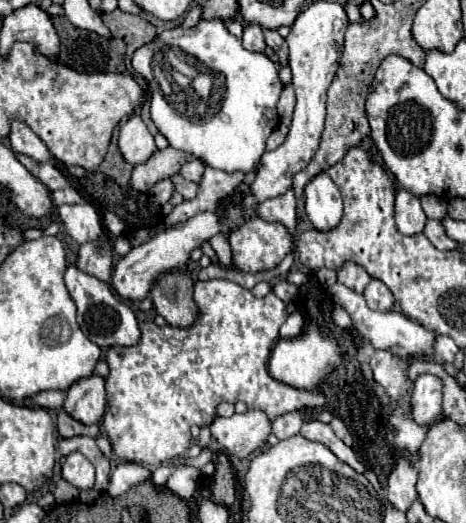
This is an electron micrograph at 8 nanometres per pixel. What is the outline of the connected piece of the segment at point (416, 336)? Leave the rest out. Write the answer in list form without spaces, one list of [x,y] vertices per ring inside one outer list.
[[[334,283],[327,291],[333,301],[344,307],[348,315],[352,317],[354,327],[370,339],[374,349],[388,349],[398,355],[432,355],[432,339],[436,339],[436,333],[426,329],[418,321],[406,317],[404,313],[396,313],[396,311],[386,311],[386,313],[372,311],[372,309],[368,309],[362,295],[354,293],[348,287],[344,287],[342,283]]]

